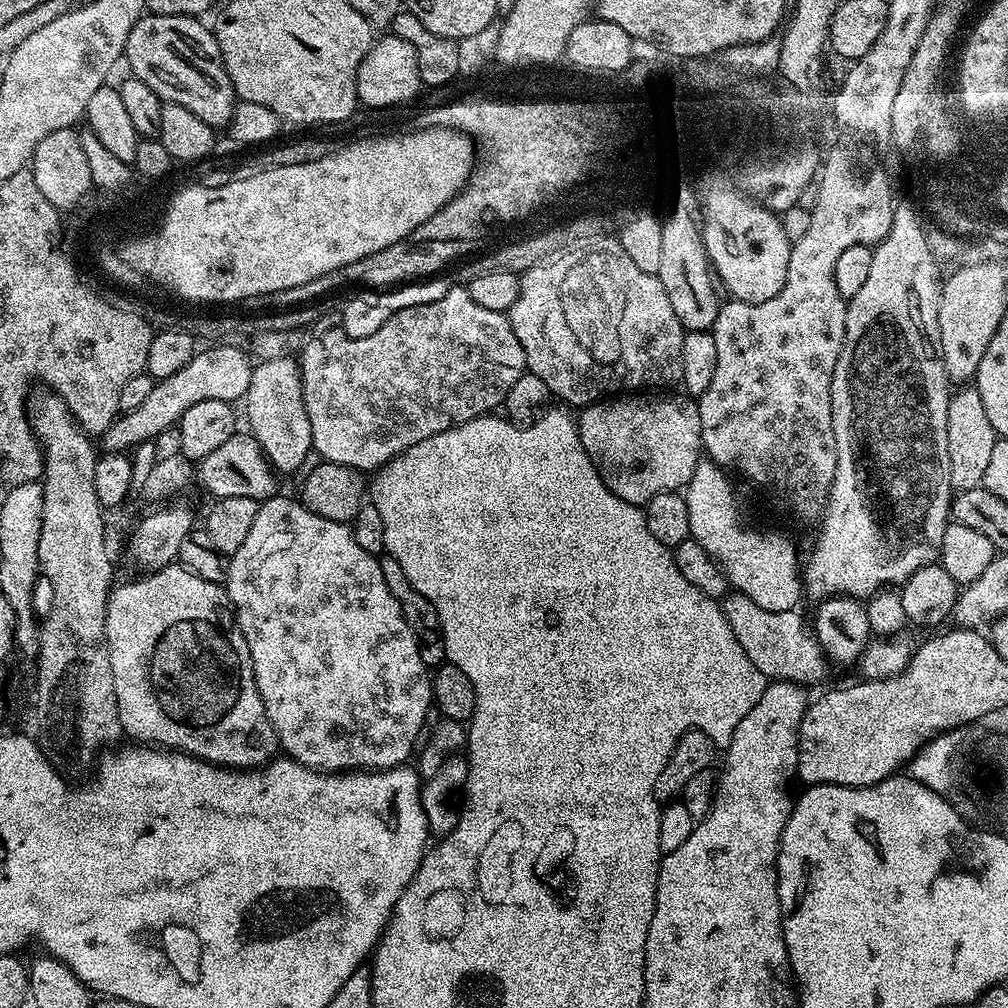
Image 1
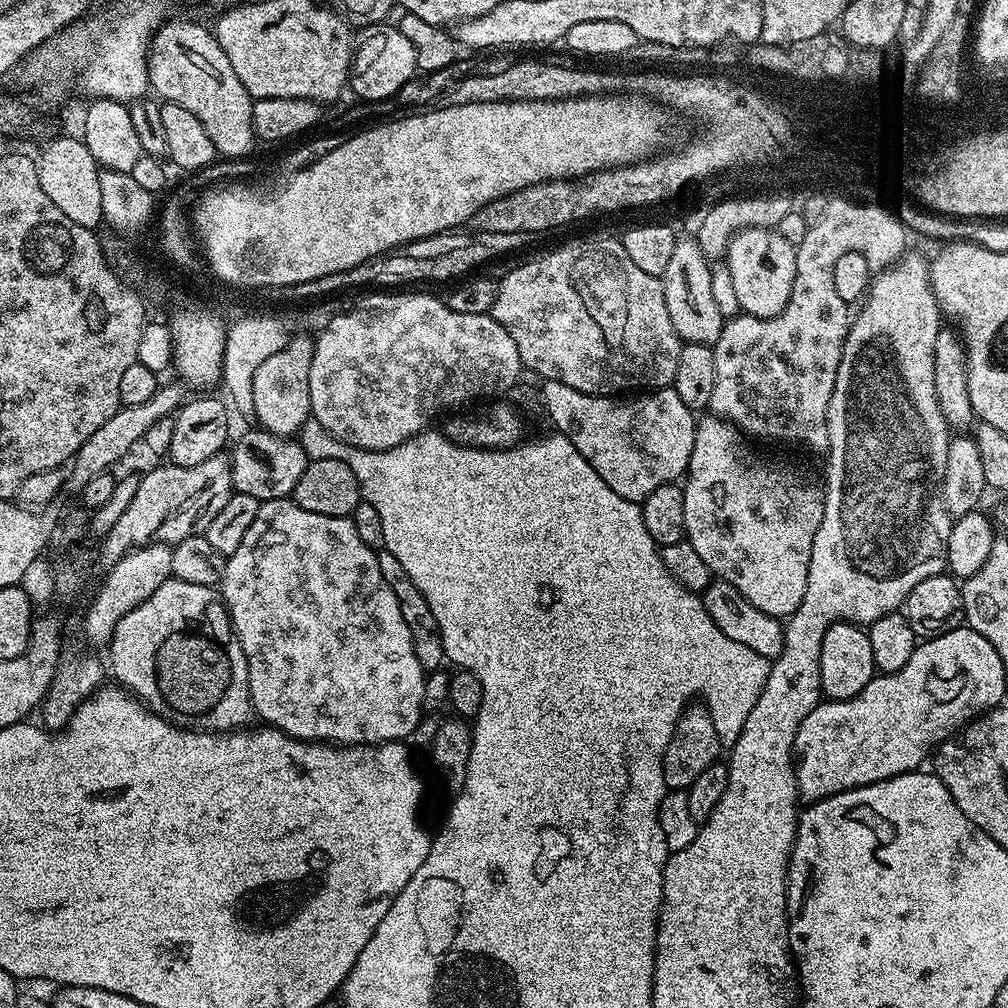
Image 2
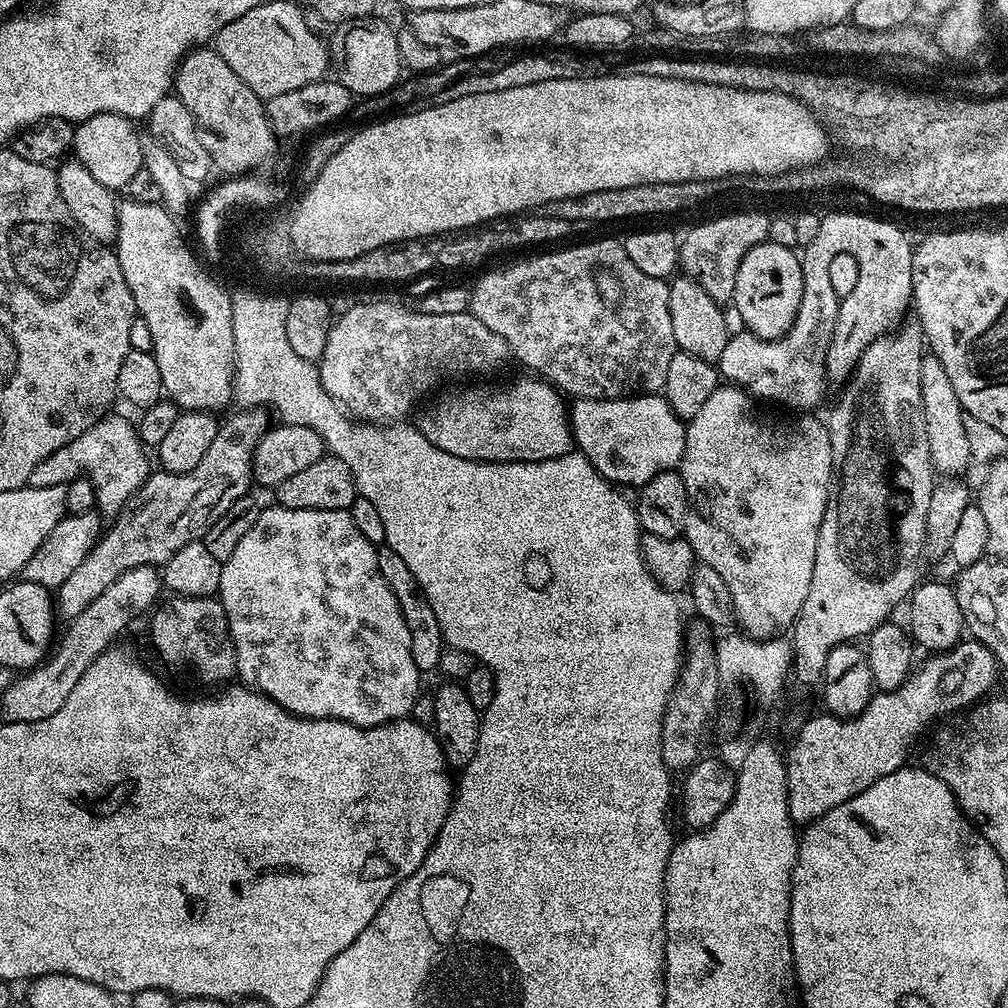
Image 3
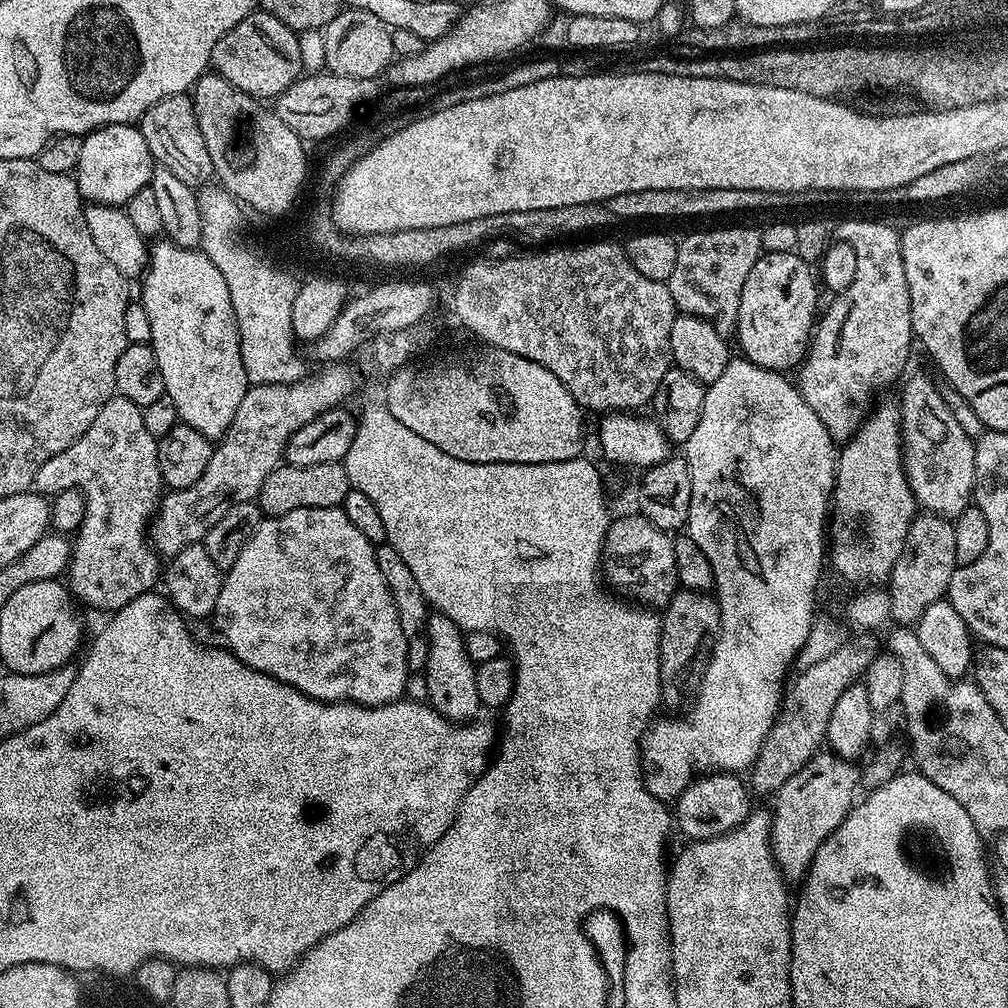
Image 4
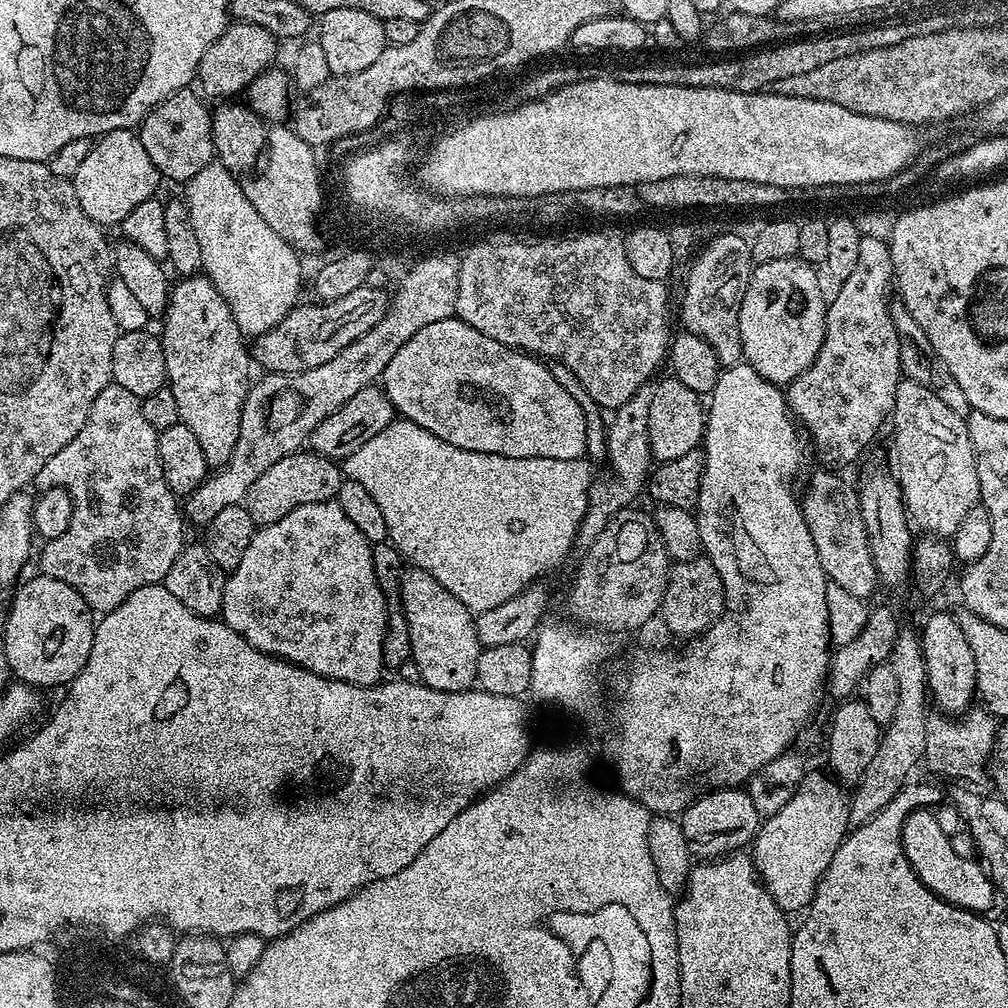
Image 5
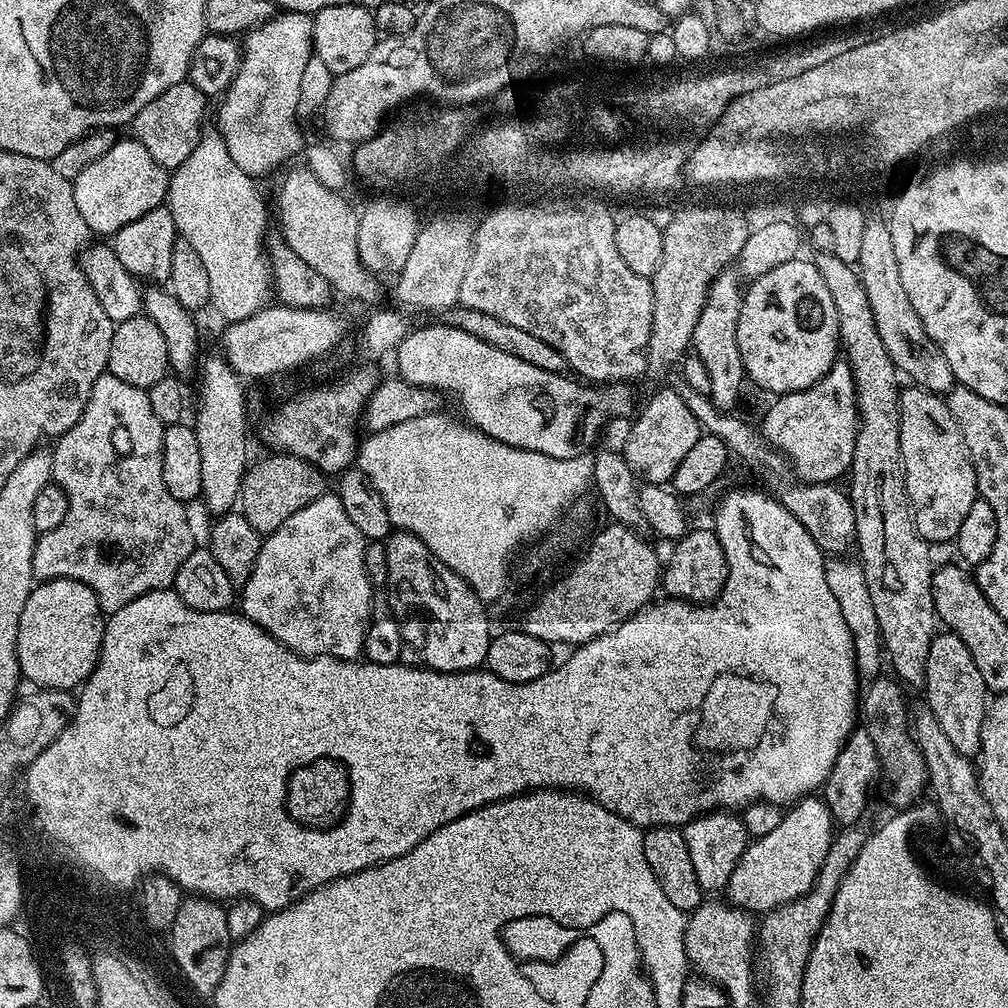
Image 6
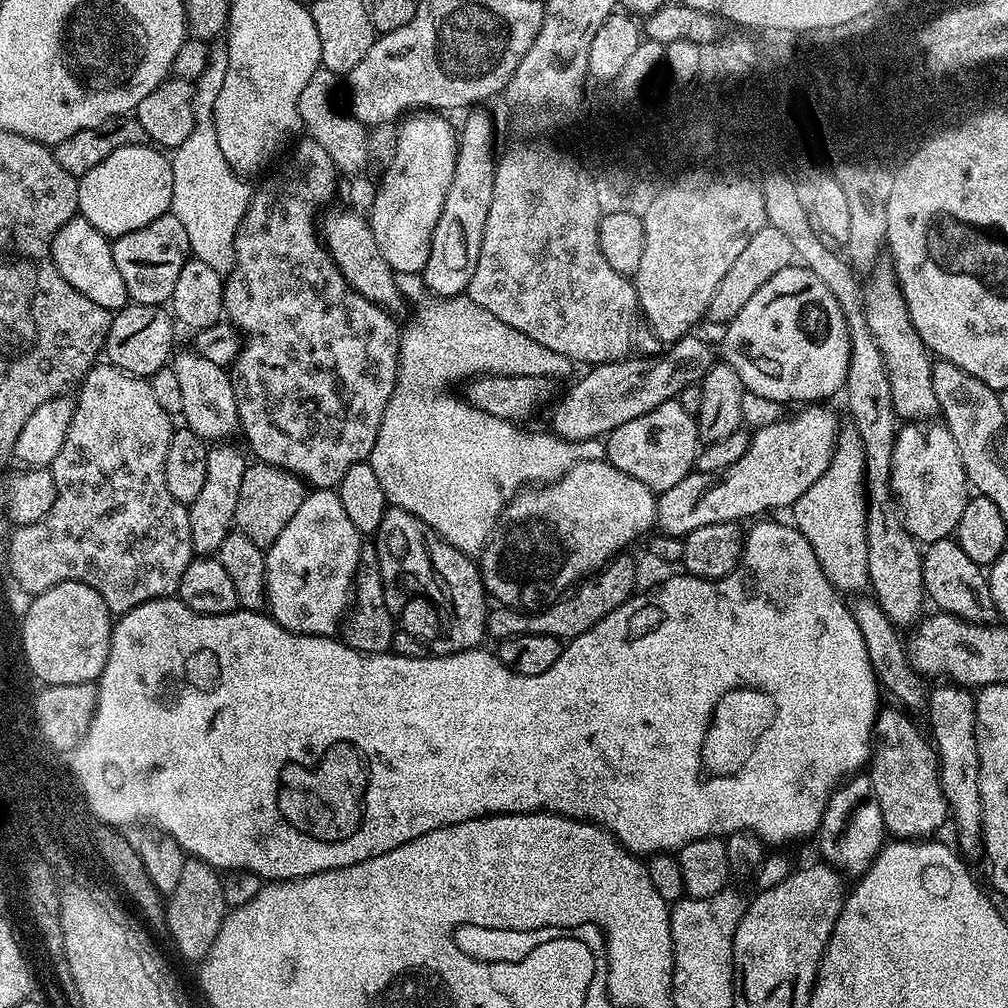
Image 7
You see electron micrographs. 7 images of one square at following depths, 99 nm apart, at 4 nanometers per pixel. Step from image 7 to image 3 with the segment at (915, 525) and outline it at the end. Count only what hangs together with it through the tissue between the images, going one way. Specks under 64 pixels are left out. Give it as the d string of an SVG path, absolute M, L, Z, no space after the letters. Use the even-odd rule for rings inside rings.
M925 355L920 361L920 401L926 418L926 438L930 442L932 466L937 473L952 478L970 464L972 455L970 445L966 443L965 411L960 405L958 394L954 394L954 385L946 374L942 362L934 355Z

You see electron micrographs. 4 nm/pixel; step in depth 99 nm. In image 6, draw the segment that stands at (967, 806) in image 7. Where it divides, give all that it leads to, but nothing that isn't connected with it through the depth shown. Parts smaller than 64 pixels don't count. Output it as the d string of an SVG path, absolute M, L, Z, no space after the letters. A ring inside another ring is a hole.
M940 630L932 637L930 658L926 658L926 682L922 695L954 750L969 758L979 757L982 722L988 712L990 693L986 682L982 682L978 666L974 666L970 650L966 650L966 642L962 642L958 634Z

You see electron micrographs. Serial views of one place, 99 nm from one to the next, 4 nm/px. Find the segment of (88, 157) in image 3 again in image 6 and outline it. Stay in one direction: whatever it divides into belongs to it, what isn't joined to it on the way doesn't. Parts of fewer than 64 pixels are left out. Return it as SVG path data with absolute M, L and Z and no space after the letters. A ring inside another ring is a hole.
M134 138L127 139L117 139L116 144L110 146L110 150L106 150L106 154L102 154L102 158L98 158L98 162L90 162L90 166L86 166L82 170L82 174L78 174L78 178L72 181L74 202L78 202L78 211L82 213L82 218L86 218L89 233L111 234L122 230L122 226L134 222L134 218L142 218L142 214L161 207L167 201L169 169L158 166L158 162L154 162L154 158L150 158L146 146L142 146Z

